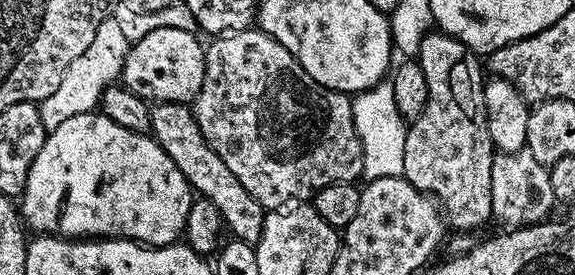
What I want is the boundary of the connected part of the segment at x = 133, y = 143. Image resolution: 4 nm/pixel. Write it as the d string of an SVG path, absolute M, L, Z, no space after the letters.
M92 110L70 117L44 139L23 186L21 218L35 233L54 233L60 237L118 237L149 247L169 247L185 229L192 198L191 184L150 134L125 129Z

